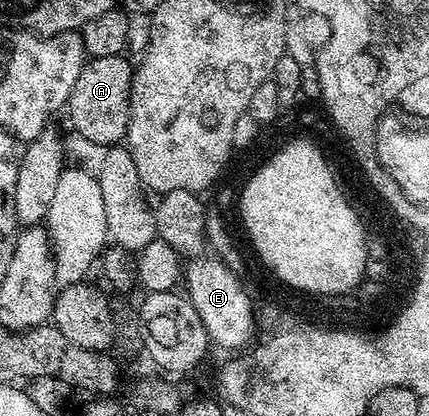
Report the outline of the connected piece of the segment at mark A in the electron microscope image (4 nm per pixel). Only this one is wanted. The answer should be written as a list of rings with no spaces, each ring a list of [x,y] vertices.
[[[125,55],[112,58],[90,58],[82,65],[80,78],[72,86],[68,105],[70,120],[74,128],[90,144],[103,146],[121,145],[130,129],[130,99],[134,81],[133,63],[126,61]]]

